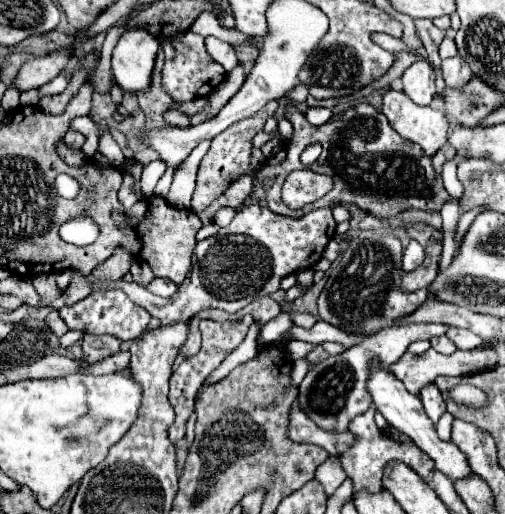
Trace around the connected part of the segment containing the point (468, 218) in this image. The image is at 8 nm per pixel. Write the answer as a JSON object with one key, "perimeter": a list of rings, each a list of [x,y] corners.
{"perimeter":[[[476,206],[476,208],[472,208],[472,210],[468,210],[468,212],[464,212],[464,214],[460,216],[458,230],[456,230],[456,242],[460,242],[460,238],[464,236],[464,232],[470,228],[472,220],[474,220],[474,218],[476,218],[480,212],[484,212],[484,206]]]}

